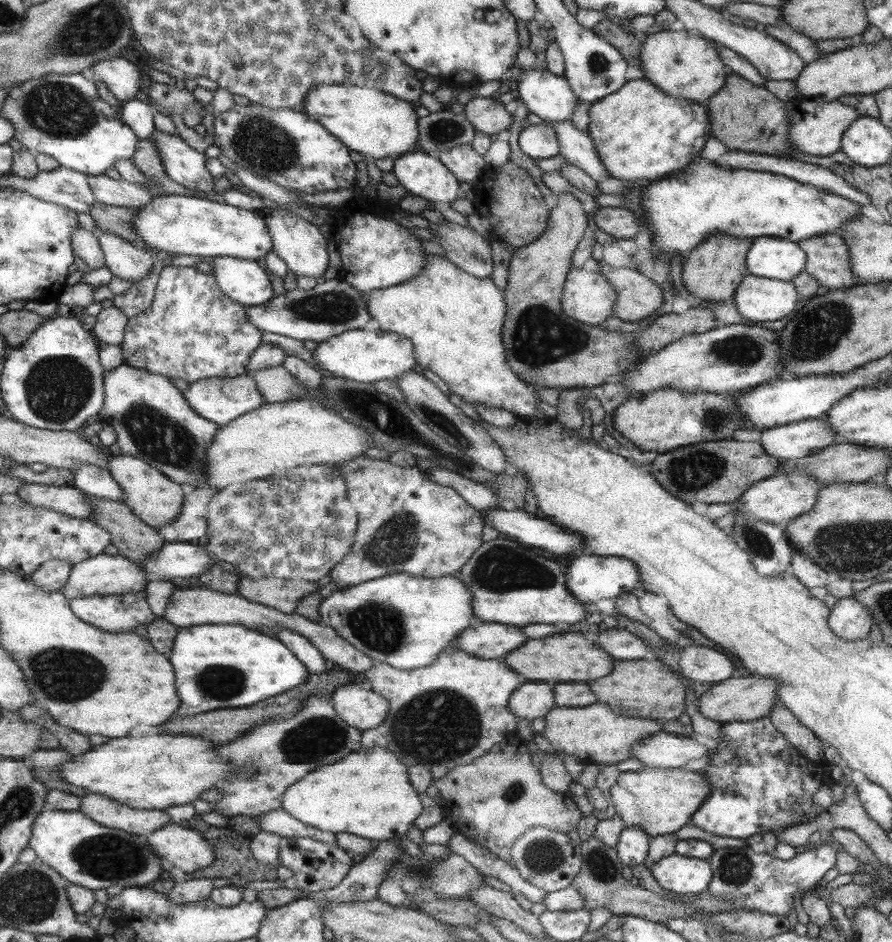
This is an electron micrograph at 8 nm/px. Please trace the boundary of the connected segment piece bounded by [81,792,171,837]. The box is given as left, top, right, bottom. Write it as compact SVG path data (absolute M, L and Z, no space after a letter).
M91 792L81 797L81 811L101 825L140 837L148 836L171 821L165 811L136 809L111 797Z

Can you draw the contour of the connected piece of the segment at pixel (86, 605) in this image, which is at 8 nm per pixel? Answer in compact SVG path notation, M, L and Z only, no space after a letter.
M139 590L121 595L75 597L70 603L81 620L110 633L129 633L135 626L147 626L157 618L147 608L145 599L144 590Z

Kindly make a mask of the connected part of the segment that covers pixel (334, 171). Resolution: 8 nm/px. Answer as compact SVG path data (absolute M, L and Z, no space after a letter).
M250 103L248 106L233 104L227 112L213 112L213 146L224 162L232 162L239 167L267 179L281 188L295 189L303 193L315 195L325 191L349 190L354 186L355 166L349 158L347 147L328 131L321 123L309 118L305 113L286 108L267 108Z

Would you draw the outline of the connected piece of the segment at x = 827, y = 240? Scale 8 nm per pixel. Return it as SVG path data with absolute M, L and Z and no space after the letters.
M836 233L821 234L821 236L813 236L807 240L799 240L797 244L805 251L805 267L807 274L815 277L815 280L821 285L829 289L843 289L853 286L856 282L849 267L849 252L847 245L840 235Z

